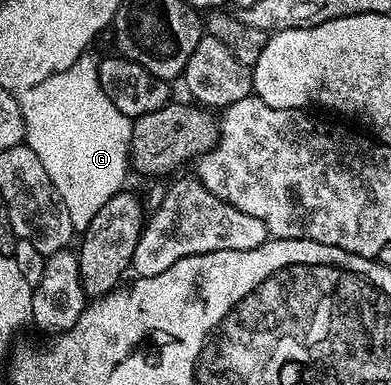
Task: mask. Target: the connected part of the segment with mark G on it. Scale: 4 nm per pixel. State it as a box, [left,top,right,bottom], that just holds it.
[18,55,133,231]

